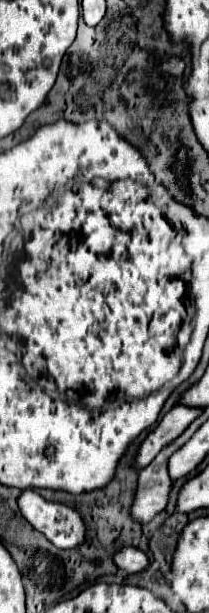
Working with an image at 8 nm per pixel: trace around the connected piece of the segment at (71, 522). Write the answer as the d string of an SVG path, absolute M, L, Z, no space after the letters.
M25 490L19 498L19 508L25 520L41 532L53 546L71 550L83 544L85 524L79 512L65 504L47 502L35 490Z

